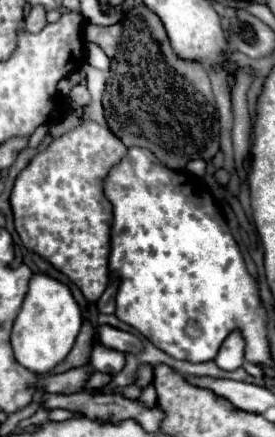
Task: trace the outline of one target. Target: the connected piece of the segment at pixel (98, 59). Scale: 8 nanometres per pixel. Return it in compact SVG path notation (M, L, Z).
M85 43L85 47L87 47L87 63L91 67L97 67L101 71L107 71L111 59L105 55L105 51L99 45L95 45L95 43Z

